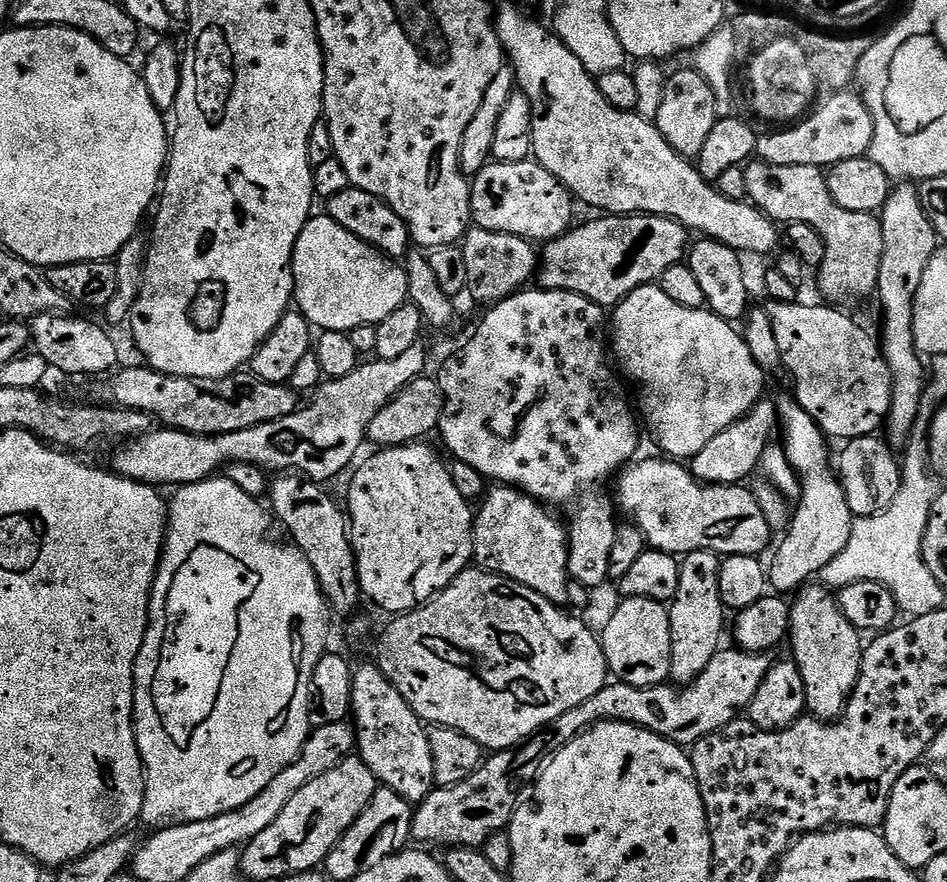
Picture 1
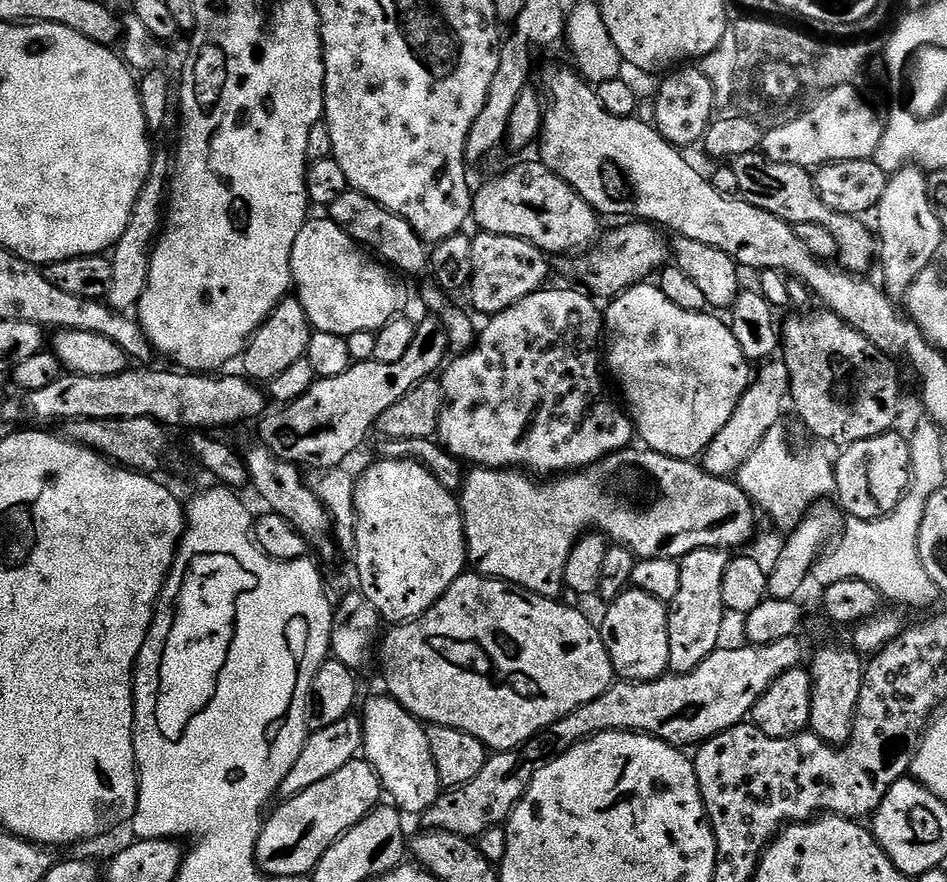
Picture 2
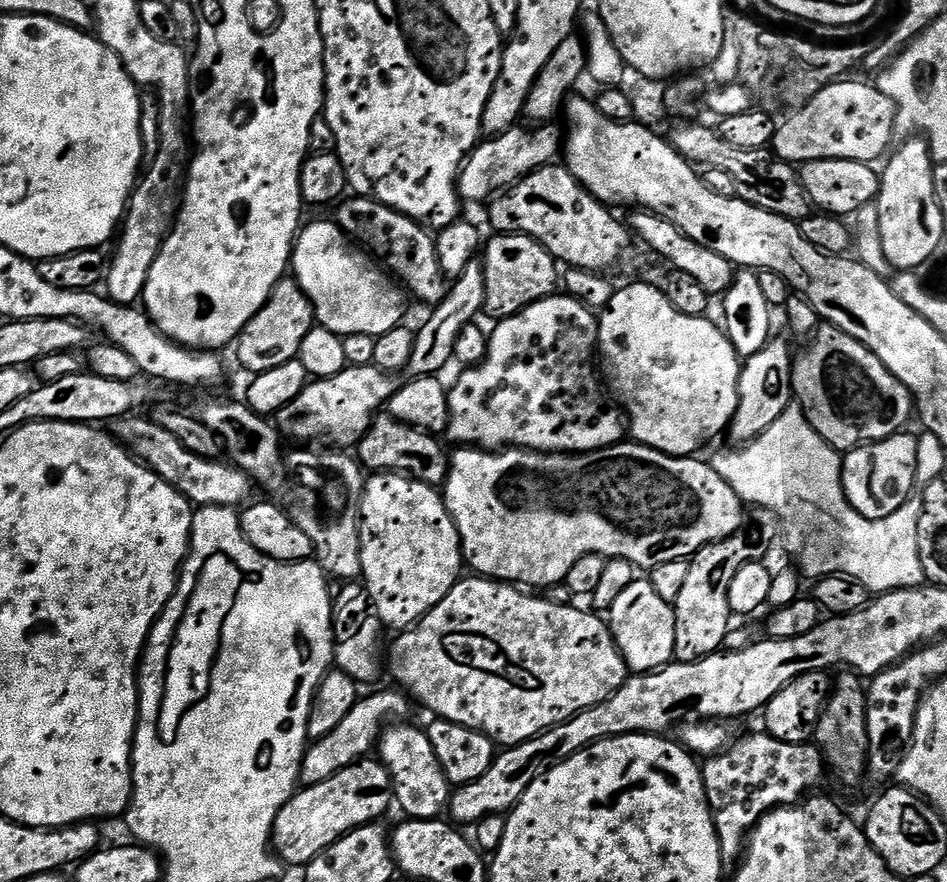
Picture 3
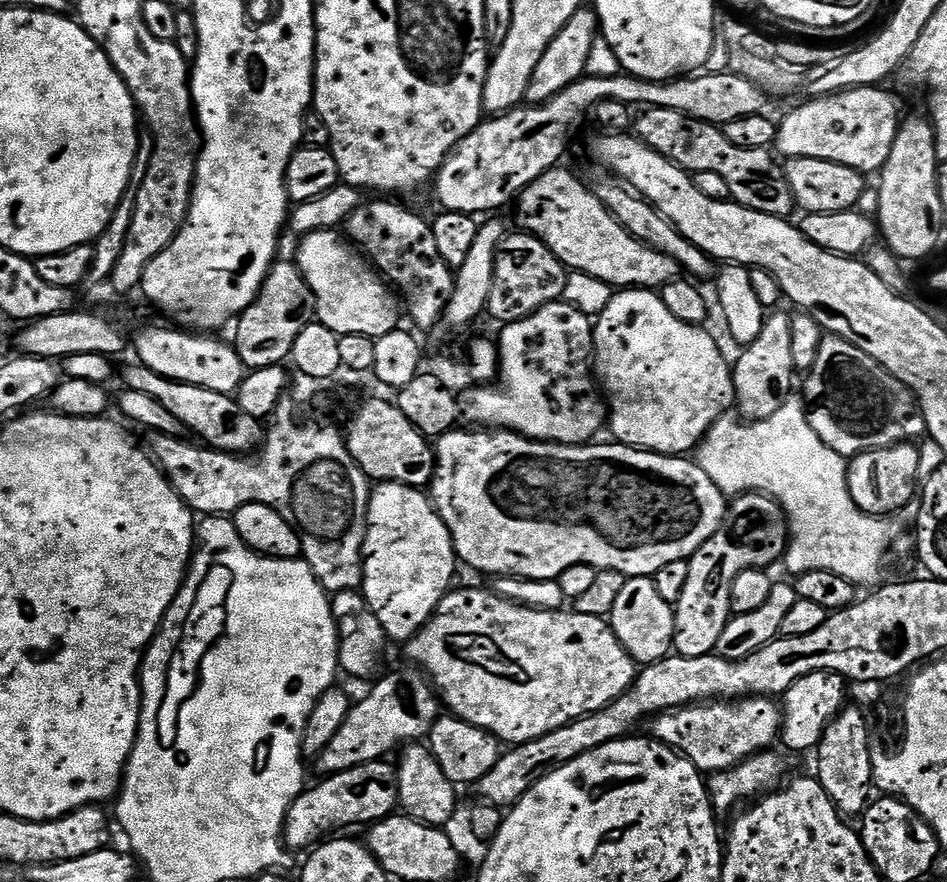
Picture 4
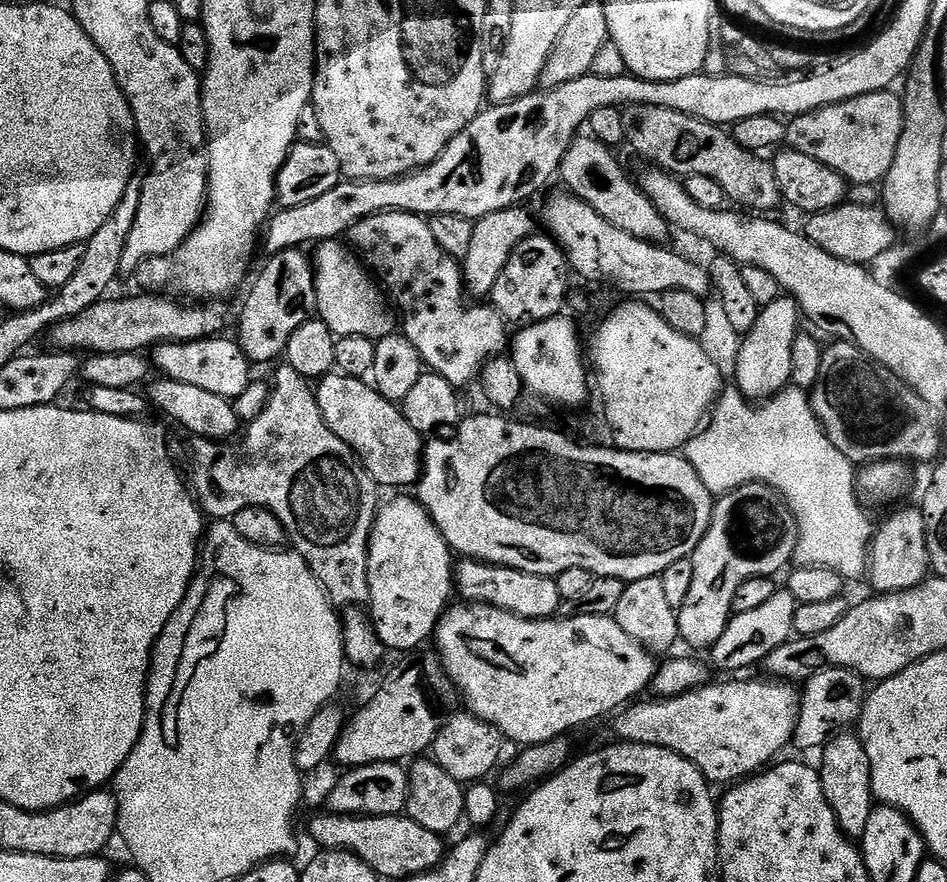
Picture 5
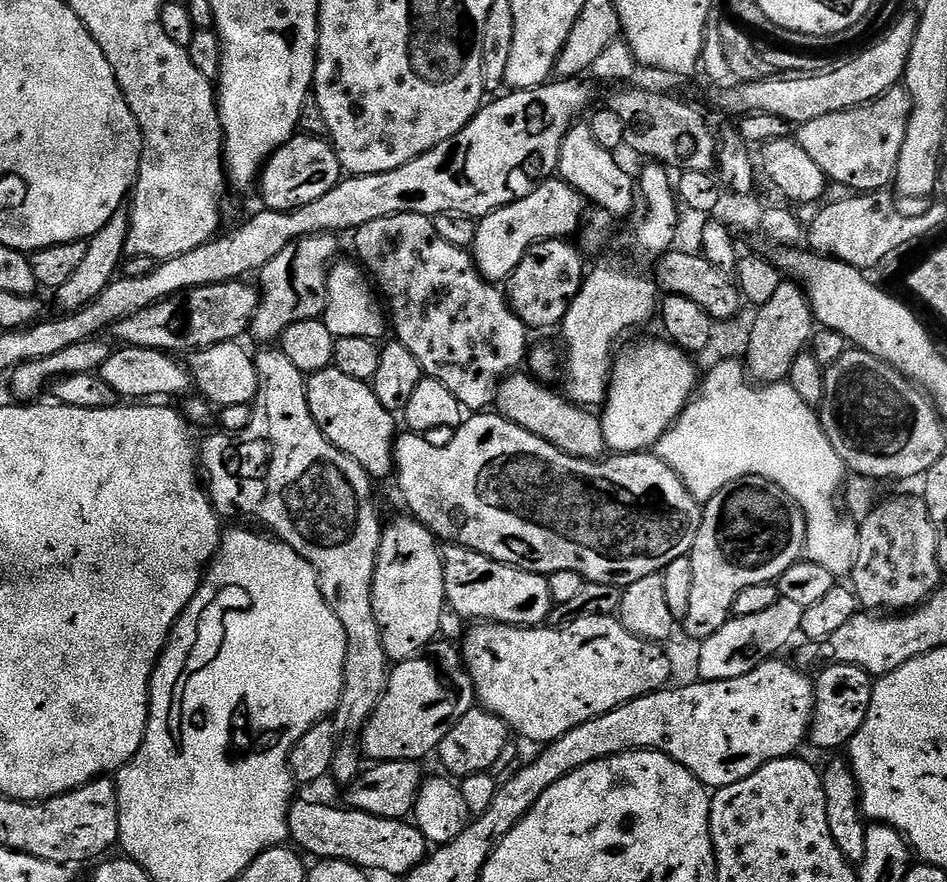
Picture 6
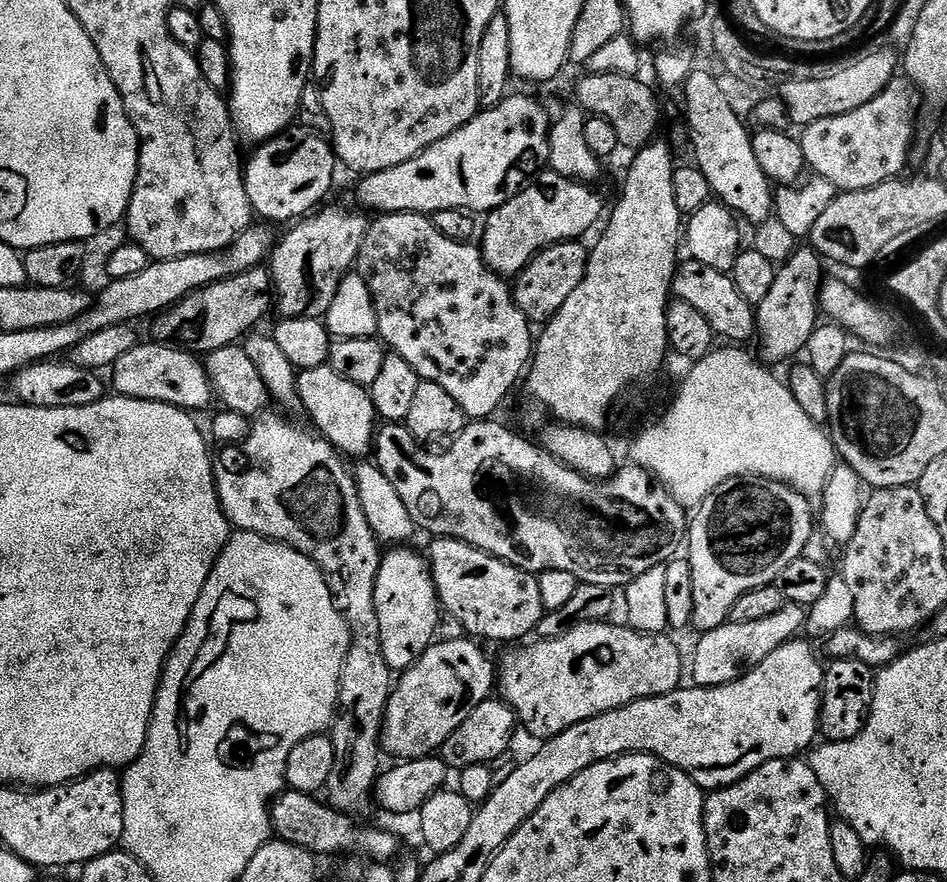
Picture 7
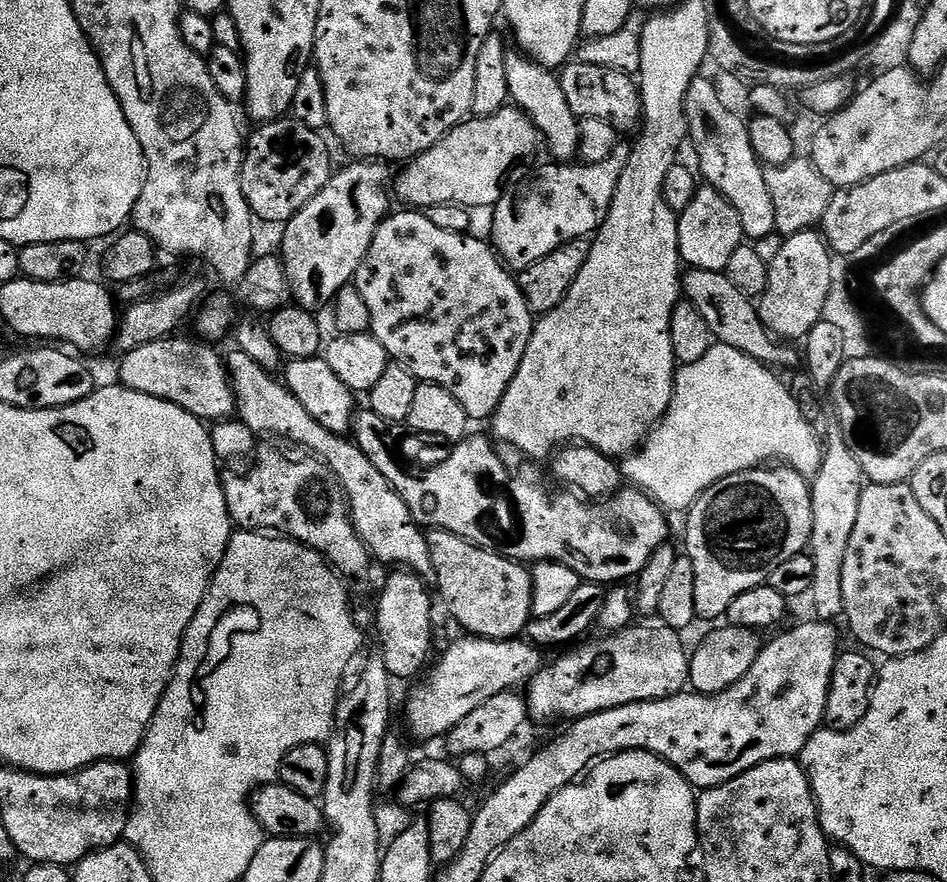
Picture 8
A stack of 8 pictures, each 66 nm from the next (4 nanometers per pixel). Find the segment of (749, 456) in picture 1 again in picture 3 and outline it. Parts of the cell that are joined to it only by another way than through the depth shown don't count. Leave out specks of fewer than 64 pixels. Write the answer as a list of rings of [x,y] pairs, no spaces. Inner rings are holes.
[[[773,338],[768,341],[768,345],[758,354],[747,357],[743,361],[740,370],[740,381],[738,382],[738,410],[734,414],[730,425],[730,433],[737,441],[737,445],[743,446],[750,440],[755,440],[782,414],[787,408],[793,407],[794,393],[792,391],[792,362],[794,352],[788,349],[788,344],[779,338]]]

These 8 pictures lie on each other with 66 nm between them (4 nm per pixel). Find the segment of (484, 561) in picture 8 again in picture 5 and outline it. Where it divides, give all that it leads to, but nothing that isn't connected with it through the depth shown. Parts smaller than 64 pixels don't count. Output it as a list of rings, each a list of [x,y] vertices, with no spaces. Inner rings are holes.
[[[463,559],[454,570],[454,588],[467,603],[488,604],[528,620],[545,620],[559,613],[562,603],[553,577],[526,574],[500,565]]]

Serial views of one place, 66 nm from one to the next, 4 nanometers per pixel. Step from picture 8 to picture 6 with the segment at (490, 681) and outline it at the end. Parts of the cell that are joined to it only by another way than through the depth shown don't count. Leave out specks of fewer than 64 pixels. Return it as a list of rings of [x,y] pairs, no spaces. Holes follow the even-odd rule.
[[[433,642],[427,644],[417,656],[411,656],[409,660],[401,660],[389,671],[388,685],[384,688],[382,698],[378,702],[378,706],[372,712],[372,716],[366,722],[364,732],[360,736],[360,747],[365,757],[369,756],[369,761],[383,762],[386,760],[414,760],[417,762],[423,761],[423,756],[428,756],[439,749],[442,738],[446,738],[446,734],[450,734],[450,730],[454,730],[454,726],[458,726],[458,722],[462,722],[462,717],[472,708],[477,707],[478,701],[476,699],[476,687],[472,685],[472,675],[468,673],[464,666],[464,657],[452,644],[440,644],[441,642]]]

